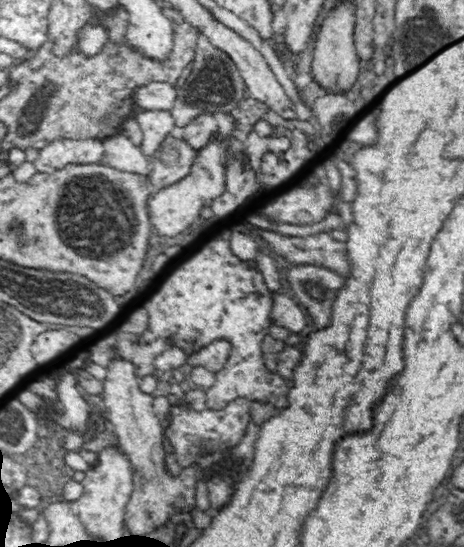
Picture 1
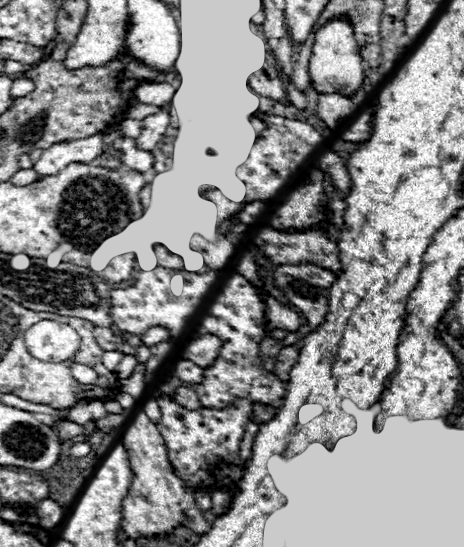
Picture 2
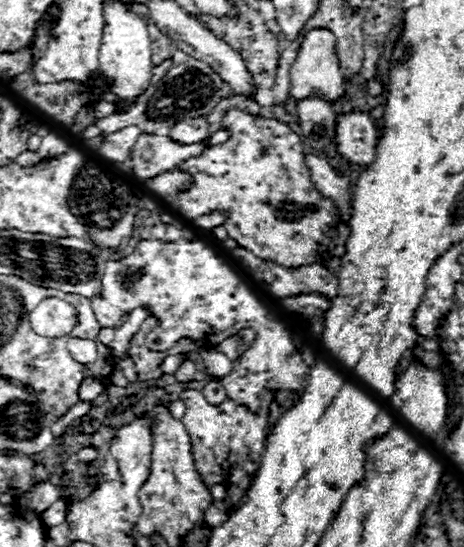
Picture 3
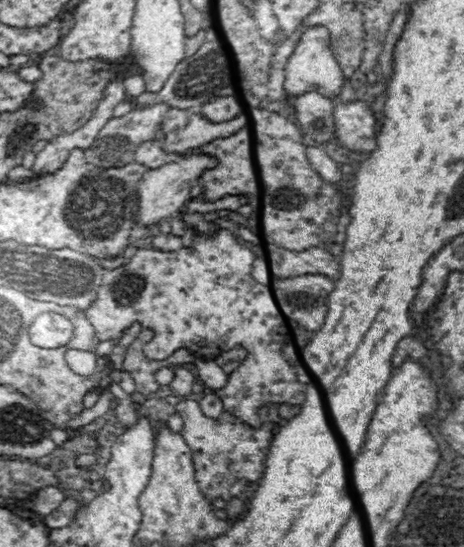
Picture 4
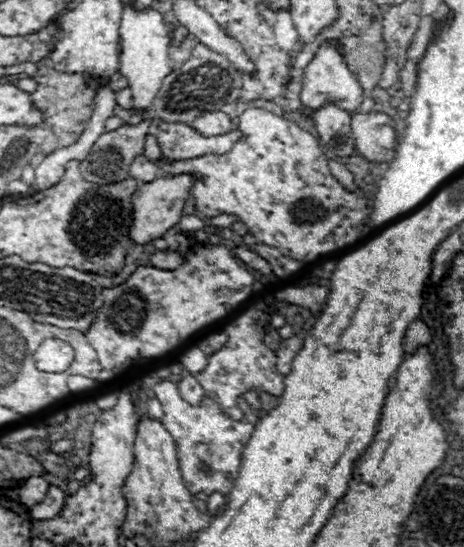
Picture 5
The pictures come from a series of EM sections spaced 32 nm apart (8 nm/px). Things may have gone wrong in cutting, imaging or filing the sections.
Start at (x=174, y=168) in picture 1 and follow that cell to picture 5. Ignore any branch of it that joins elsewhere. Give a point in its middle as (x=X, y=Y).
(x=178, y=142)

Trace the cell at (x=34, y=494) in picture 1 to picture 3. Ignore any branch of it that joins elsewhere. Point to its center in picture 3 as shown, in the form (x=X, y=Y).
(x=41, y=497)

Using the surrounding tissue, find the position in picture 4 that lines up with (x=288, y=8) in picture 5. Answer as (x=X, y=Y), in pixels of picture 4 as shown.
(x=271, y=1)

